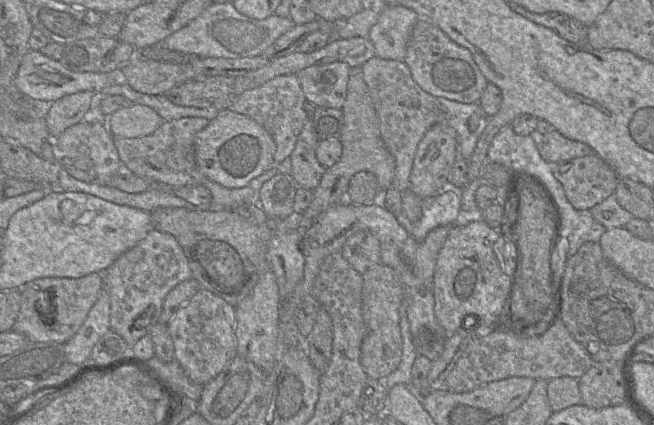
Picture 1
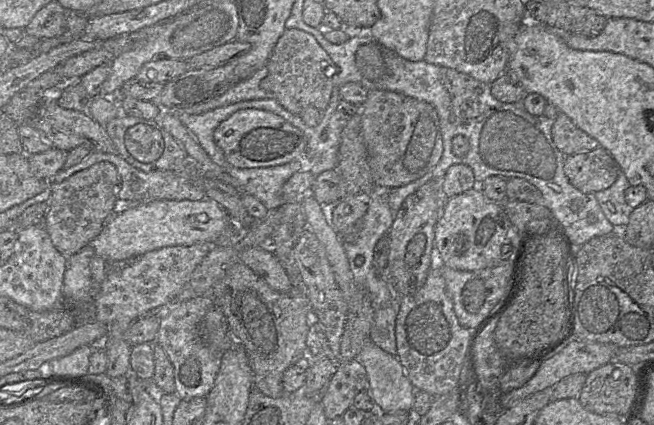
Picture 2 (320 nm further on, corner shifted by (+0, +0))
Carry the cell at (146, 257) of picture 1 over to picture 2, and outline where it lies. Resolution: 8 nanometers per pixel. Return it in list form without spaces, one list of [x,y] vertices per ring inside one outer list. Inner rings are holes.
[[[201,244],[163,247],[134,258],[122,269],[106,276],[94,299],[94,304],[95,320],[104,323],[107,327],[107,333],[97,347],[101,347],[106,353],[105,373],[108,376],[118,377],[130,374],[132,346],[125,340],[125,332],[138,318],[166,305],[179,293],[210,247]]]

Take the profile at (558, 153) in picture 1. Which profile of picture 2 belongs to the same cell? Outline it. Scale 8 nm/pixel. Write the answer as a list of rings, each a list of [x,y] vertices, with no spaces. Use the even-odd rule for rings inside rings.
[[[559,113],[552,127],[552,139],[556,147],[565,155],[589,152],[600,146],[599,142],[579,129],[572,120]]]

